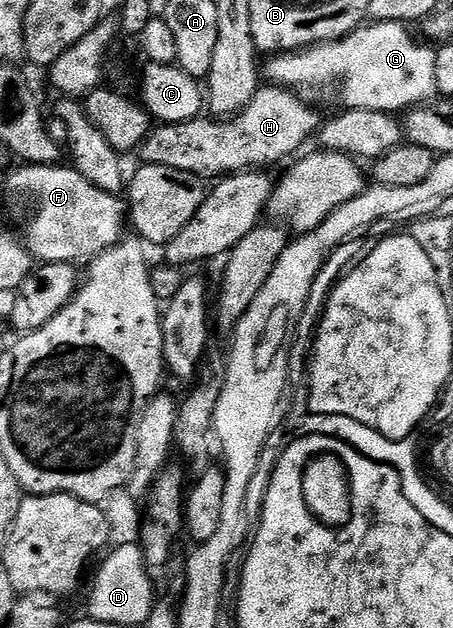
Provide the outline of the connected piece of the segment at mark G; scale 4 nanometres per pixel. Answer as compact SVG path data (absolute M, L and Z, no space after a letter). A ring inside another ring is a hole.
M402 21L365 23L338 41L324 41L295 53L277 53L267 58L263 76L281 89L290 89L305 99L340 89L344 109L382 111L393 115L428 102L437 96L434 83L436 49L423 40L415 41Z

